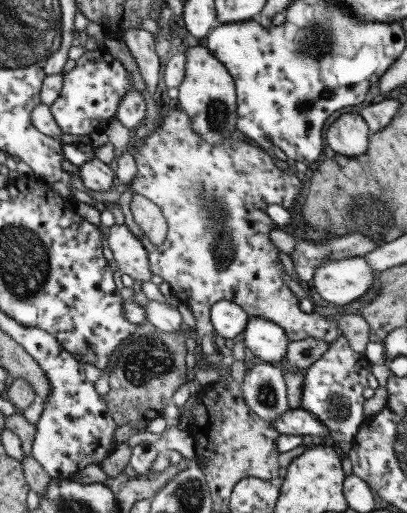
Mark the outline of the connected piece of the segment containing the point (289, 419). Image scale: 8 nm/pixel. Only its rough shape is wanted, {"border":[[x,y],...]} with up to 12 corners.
{"border":[[299,408],[269,425],[282,435],[329,437],[316,416]]}

